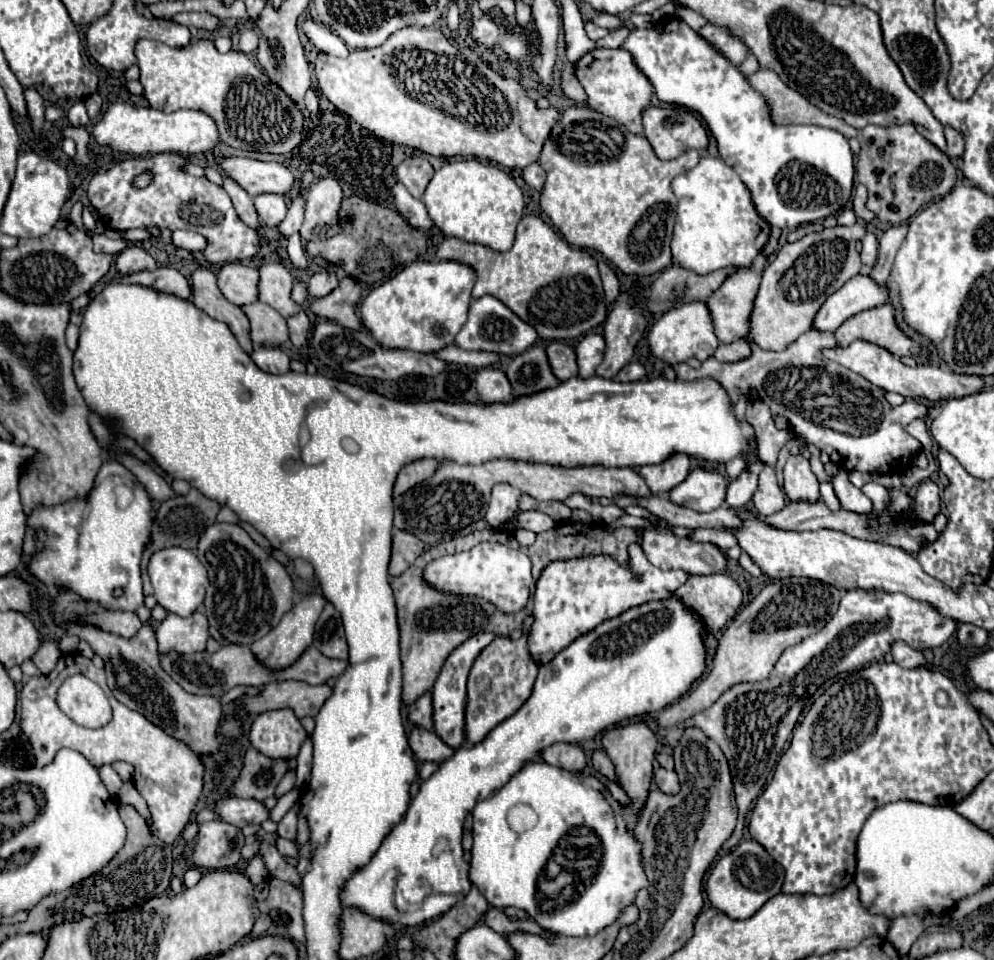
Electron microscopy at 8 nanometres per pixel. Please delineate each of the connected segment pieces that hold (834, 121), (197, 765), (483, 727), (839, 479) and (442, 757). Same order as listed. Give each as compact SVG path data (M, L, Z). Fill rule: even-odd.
M759 70L749 76L751 86L759 90L767 102L771 102L773 122L777 124L817 124L841 132L845 138L859 136L859 130L843 122L841 118L829 116L813 106L797 90L791 90L773 70Z
M79 652L63 654L57 660L57 666L49 674L35 676L25 682L21 690L21 732L31 740L37 758L35 764L37 768L43 768L49 762L53 762L57 750L61 748L71 748L81 752L95 768L101 768L103 764L115 764L119 760L133 764L135 788L147 800L151 812L149 830L161 842L173 844L177 836L183 832L183 828L189 824L193 806L197 804L197 798L203 790L201 758L191 750L187 750L183 742L163 734L163 730L147 722L139 712L131 712L127 706L117 702L107 690L105 674L101 670L95 670L93 662L89 658L83 658ZM77 670L85 676L91 676L97 684L101 684L111 700L113 720L99 730L83 730L55 706L55 690L61 686L63 678L77 674Z
M529 616L525 620L525 632L519 640L497 636L475 658L471 674L469 674L469 682L467 682L467 706L465 706L465 742L467 744L471 744L471 746L479 744L499 722L503 722L505 718L515 714L523 706L523 702L531 696L533 684L537 678L537 664L529 656L527 640L525 640L531 622L533 622L533 616ZM481 674L485 674L493 682L493 690L489 692L489 696L479 696L475 692L475 680Z
M839 468L839 472L833 478L833 488L835 488L835 494L841 500L845 510L855 512L855 514L869 514L871 512L871 500L857 486L851 484L847 470Z
M411 730L409 746L417 756L417 760L421 762L441 764L455 754L455 750L451 750L451 746L441 742L441 738L435 732L427 732L427 730Z

